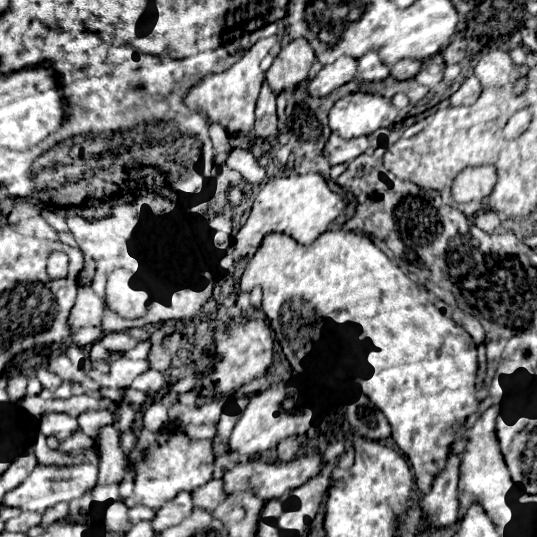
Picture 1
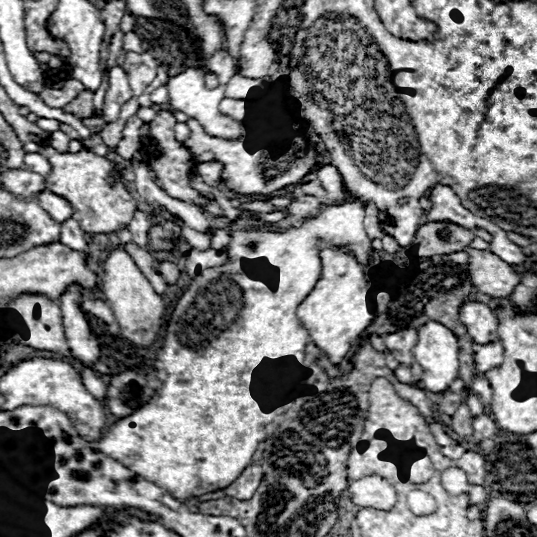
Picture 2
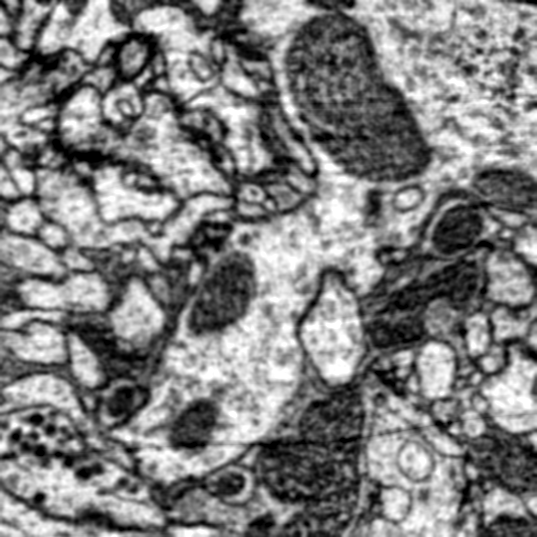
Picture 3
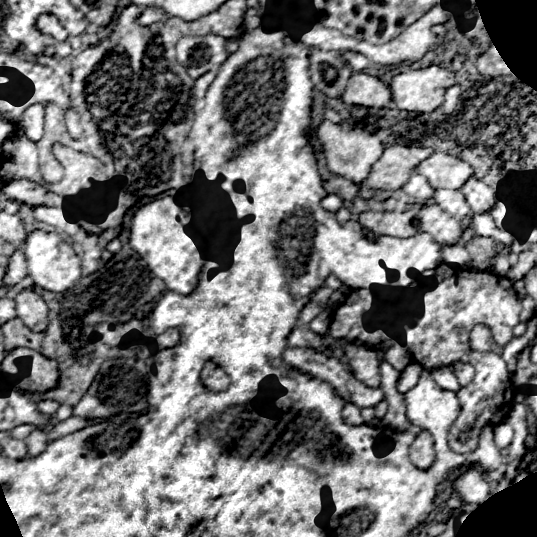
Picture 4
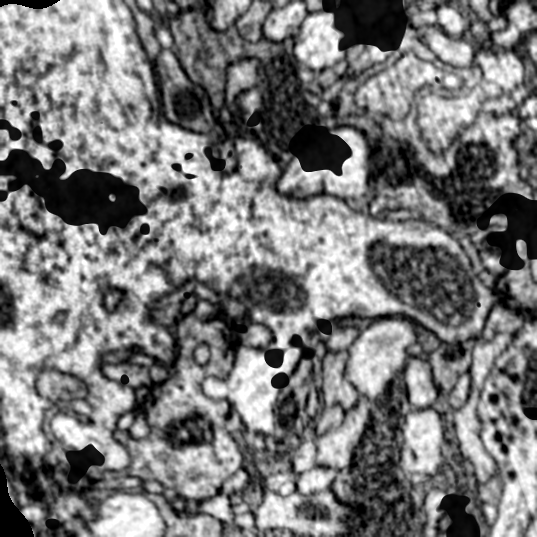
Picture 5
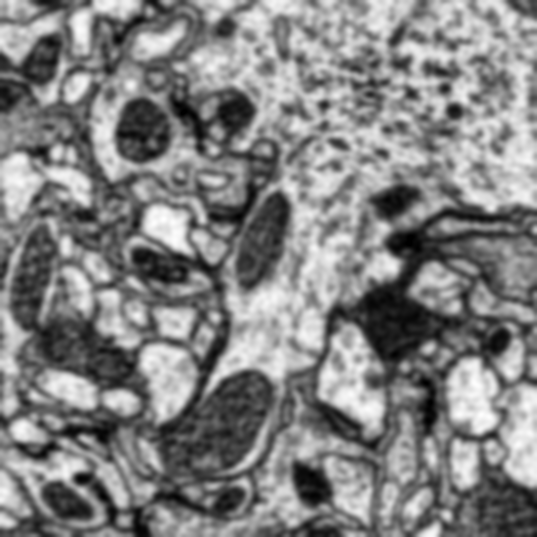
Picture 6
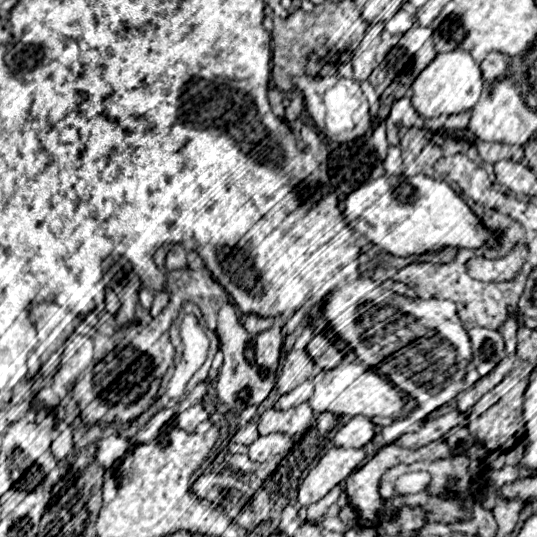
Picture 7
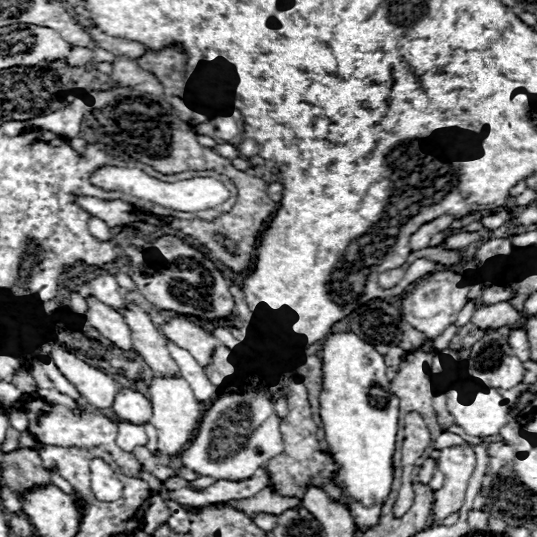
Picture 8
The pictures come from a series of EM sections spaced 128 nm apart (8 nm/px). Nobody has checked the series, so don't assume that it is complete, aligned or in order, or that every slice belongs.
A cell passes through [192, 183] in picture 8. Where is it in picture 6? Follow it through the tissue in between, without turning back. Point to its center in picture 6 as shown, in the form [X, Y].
[170, 226]

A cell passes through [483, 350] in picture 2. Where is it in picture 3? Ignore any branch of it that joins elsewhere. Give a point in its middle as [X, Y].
[497, 359]

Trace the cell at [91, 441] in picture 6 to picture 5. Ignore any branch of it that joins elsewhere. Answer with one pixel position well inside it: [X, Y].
[458, 397]

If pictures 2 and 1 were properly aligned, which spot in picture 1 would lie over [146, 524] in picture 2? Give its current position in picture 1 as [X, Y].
[490, 440]

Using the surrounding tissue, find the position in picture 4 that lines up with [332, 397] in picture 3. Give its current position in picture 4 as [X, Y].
[154, 195]

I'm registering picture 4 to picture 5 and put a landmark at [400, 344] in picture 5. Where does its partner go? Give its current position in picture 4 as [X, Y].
[317, 118]

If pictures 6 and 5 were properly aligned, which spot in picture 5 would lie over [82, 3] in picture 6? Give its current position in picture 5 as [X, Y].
[91, 527]

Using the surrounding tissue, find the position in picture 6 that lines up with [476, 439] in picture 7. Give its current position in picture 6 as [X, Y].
[145, 511]

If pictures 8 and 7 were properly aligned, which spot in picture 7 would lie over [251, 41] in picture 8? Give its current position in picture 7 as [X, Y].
[35, 234]

